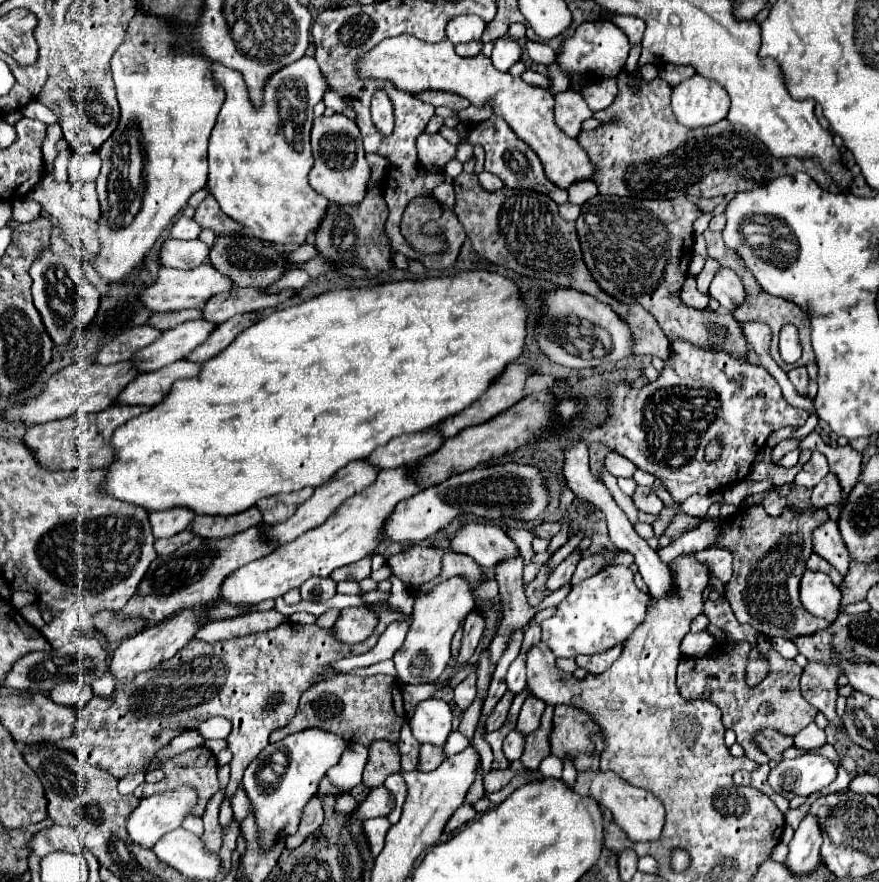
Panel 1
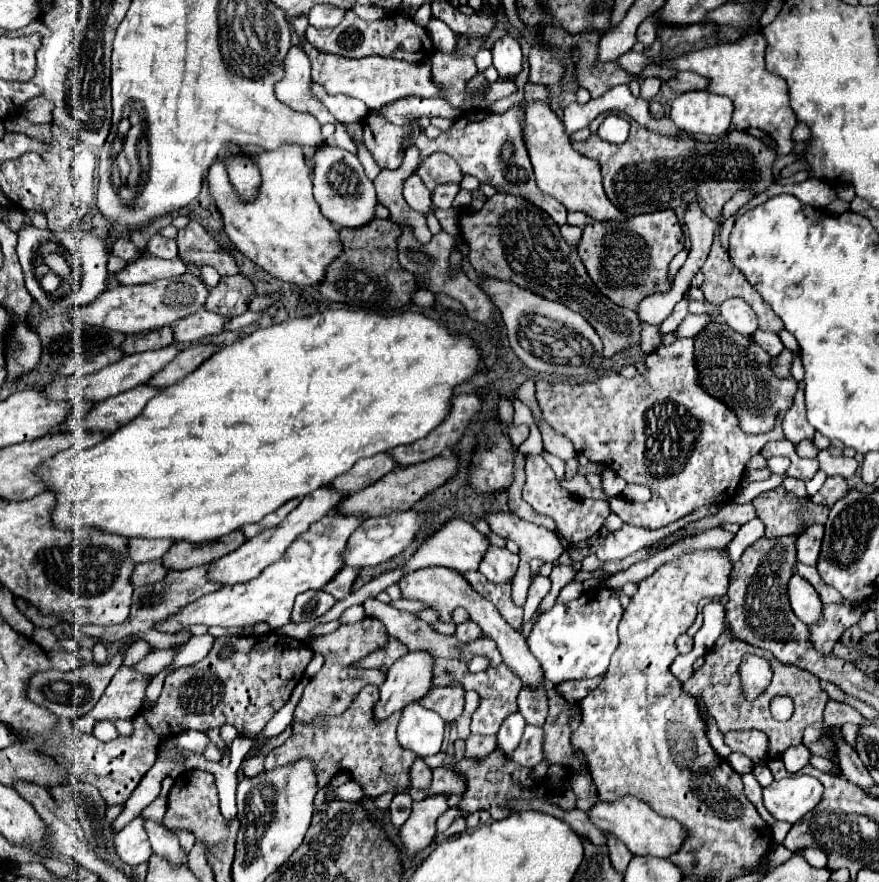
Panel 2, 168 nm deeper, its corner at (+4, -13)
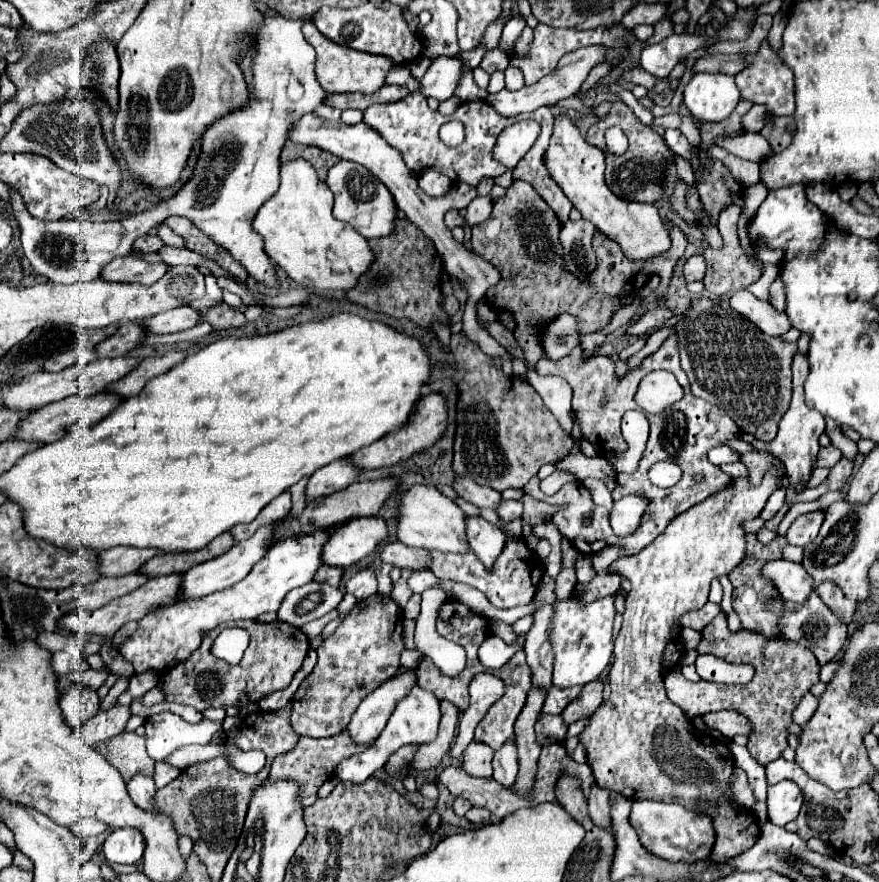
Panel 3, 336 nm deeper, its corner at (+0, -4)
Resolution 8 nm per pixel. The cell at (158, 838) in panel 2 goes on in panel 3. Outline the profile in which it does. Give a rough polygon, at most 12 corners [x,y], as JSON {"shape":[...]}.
{"shape":[[135,775],[127,783],[137,807],[153,807],[155,783],[149,775]]}

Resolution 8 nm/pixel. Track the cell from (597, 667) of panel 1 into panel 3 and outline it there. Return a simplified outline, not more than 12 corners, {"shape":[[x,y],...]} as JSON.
{"shape":[[549,687],[541,715],[561,713],[583,687]]}

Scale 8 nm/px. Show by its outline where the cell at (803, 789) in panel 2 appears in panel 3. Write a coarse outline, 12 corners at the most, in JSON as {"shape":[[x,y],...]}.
{"shape":[[779,781],[767,793],[767,817],[787,825],[799,815],[801,791]]}

